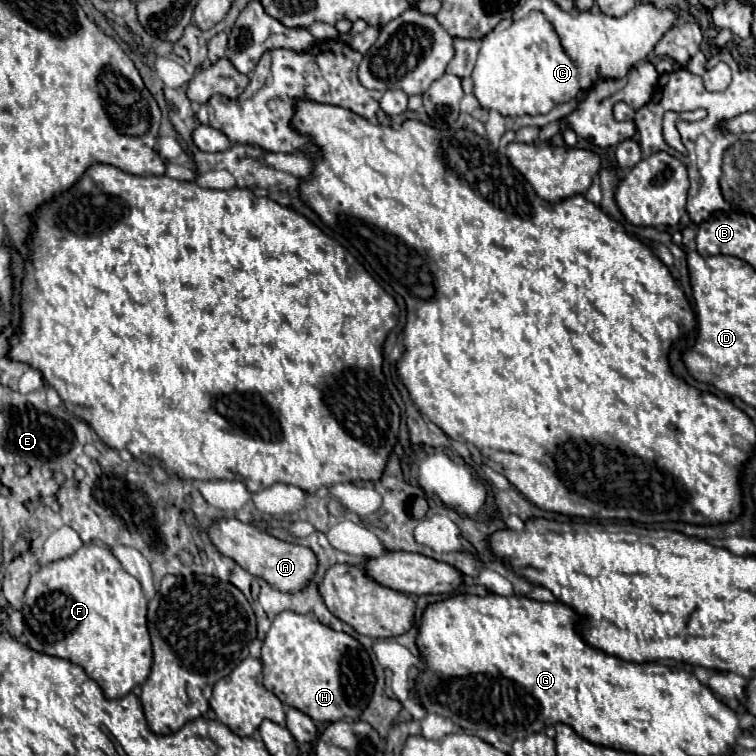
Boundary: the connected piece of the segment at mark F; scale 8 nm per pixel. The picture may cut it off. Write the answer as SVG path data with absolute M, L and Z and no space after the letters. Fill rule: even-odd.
M95 544L81 546L75 554L41 566L25 592L25 630L21 640L43 654L67 658L79 664L95 680L107 698L123 698L149 676L153 650L147 627L147 598L137 578L125 572L111 550Z

